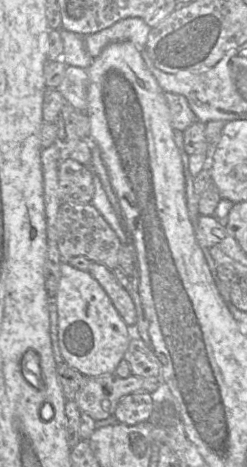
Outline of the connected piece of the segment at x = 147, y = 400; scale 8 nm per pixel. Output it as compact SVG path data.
M136 392L123 397L113 414L120 422L126 425L135 425L148 422L155 412L156 404L152 393Z

